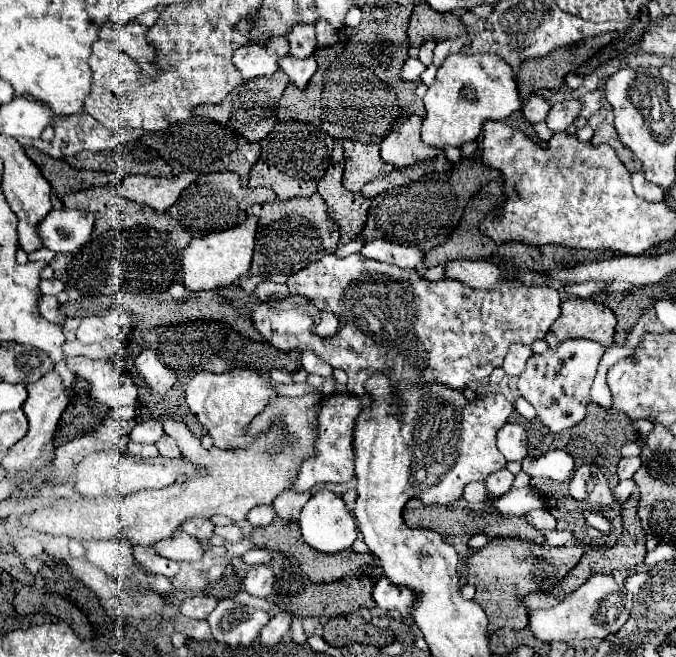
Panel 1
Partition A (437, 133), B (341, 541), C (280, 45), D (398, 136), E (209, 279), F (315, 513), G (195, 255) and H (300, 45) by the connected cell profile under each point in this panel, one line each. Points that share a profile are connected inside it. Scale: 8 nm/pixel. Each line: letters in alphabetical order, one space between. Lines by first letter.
A
B F
C
D
E G
H

